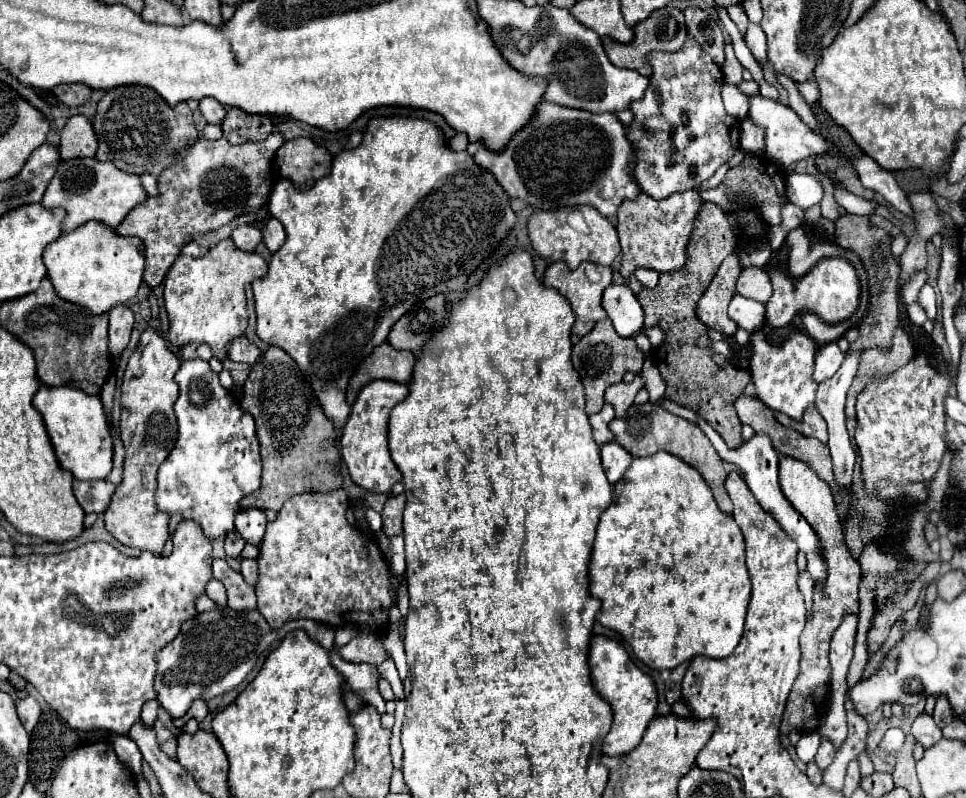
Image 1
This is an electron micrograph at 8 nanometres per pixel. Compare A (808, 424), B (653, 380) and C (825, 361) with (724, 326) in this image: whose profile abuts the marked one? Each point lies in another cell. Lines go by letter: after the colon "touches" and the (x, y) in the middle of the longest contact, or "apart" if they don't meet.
A: apart
B: apart
C: apart

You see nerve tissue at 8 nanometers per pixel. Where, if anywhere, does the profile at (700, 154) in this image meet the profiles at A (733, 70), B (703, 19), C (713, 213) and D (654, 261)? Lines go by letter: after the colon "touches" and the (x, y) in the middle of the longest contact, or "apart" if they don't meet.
A: touches (722, 73)
B: touches (704, 49)
C: apart
D: touches (668, 195)

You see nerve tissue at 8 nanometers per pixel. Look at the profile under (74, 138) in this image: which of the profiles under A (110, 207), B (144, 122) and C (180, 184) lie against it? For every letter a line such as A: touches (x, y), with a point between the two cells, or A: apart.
A: touches (78, 157)
B: touches (96, 138)
C: apart

